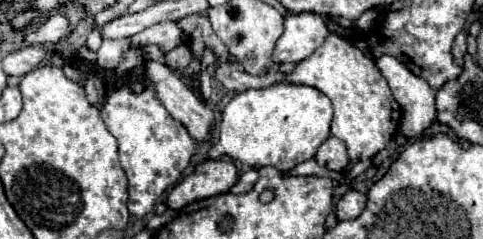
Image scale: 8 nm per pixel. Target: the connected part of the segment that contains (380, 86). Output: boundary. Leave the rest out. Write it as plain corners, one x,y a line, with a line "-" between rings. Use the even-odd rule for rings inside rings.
330,33
322,47
318,47
308,59
298,61
296,67
286,75
286,83
304,83
316,87
318,91
330,97
334,105
332,135
346,143
348,157
352,163
374,157
396,133
400,105
392,97
392,91
374,61
350,41

